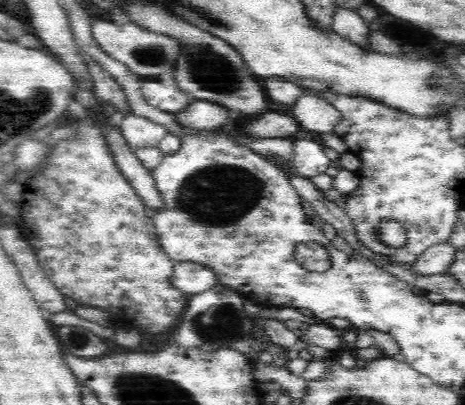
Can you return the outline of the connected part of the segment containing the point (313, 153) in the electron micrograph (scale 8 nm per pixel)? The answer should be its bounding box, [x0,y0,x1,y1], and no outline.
[293,139,331,179]

